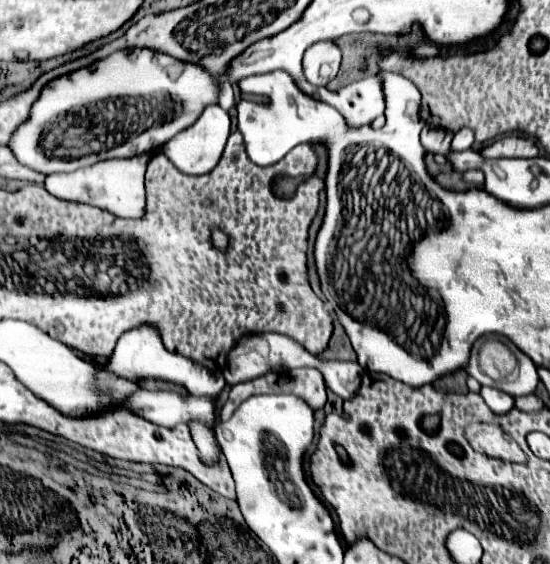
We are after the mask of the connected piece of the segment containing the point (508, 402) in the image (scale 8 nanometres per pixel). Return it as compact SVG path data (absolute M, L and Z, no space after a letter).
M481 388L479 392L483 396L483 400L487 402L487 406L495 412L495 414L505 414L513 408L513 396L497 390L497 388Z

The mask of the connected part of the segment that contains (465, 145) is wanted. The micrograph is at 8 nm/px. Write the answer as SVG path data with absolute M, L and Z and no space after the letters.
M461 128L455 138L453 138L453 150L469 150L473 144L473 130L469 128Z

